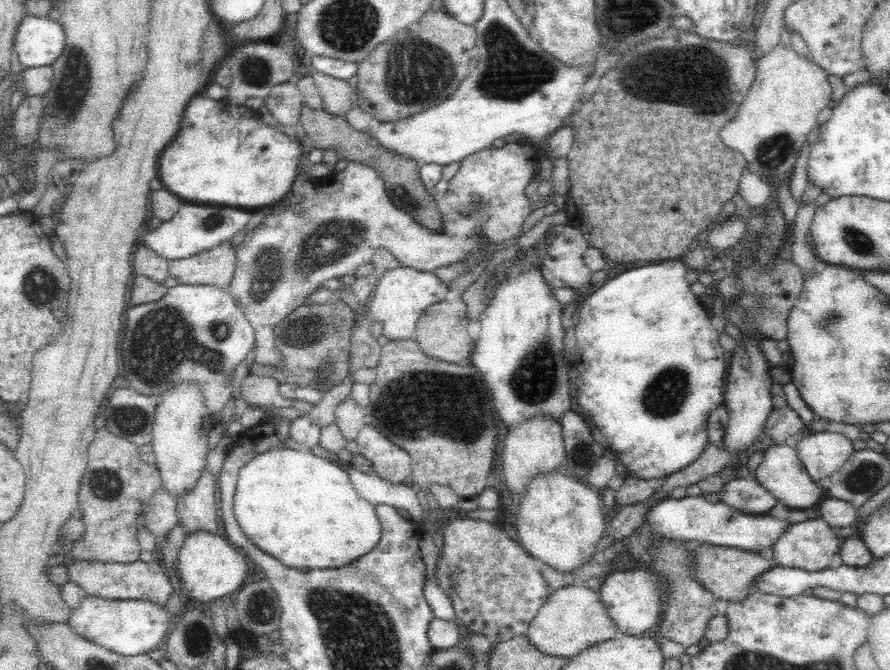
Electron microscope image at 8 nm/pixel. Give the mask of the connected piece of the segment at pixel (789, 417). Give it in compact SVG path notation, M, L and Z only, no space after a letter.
M784 405L770 411L763 432L774 445L780 445L792 442L790 436L800 433L802 428L804 424L798 414Z

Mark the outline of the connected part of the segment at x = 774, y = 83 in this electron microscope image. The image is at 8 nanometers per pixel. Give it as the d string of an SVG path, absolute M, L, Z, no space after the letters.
M776 45L772 52L756 58L756 78L745 92L736 117L720 130L721 142L730 151L740 153L748 168L762 181L777 183L789 178L806 136L818 126L818 114L833 106L832 89L820 66L798 56L794 49Z

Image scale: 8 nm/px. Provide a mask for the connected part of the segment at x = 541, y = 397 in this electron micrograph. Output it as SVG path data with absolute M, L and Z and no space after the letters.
M539 266L529 273L522 271L504 279L495 292L492 302L481 313L479 338L471 353L469 363L481 374L486 389L492 392L494 406L502 422L512 428L534 417L560 420L570 410L572 396L564 350L562 329L563 306L552 298L552 287L544 281Z

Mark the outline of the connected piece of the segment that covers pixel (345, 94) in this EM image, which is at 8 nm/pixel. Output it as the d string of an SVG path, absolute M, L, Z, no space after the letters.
M316 71L312 75L322 99L322 111L332 116L348 114L355 104L352 103L352 90L347 80L332 78Z

